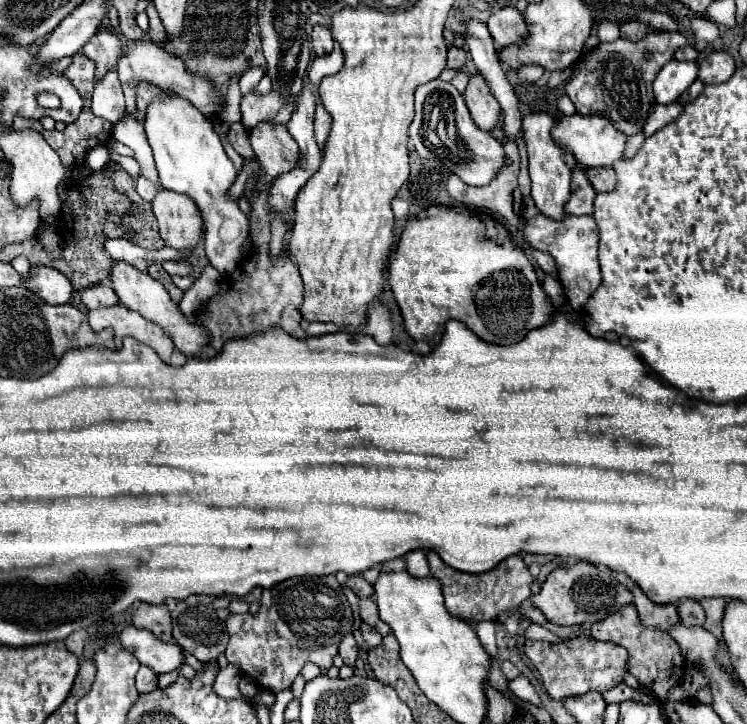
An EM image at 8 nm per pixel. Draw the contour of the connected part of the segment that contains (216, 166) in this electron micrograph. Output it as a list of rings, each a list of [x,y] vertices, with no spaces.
[[[160,90],[160,94],[154,96],[154,100],[146,108],[144,132],[154,152],[162,186],[172,192],[188,194],[198,204],[204,218],[204,246],[210,264],[220,274],[234,272],[242,260],[240,246],[248,236],[248,218],[238,208],[236,200],[230,200],[226,196],[238,172],[228,160],[220,134],[214,130],[212,120],[206,118],[198,108],[194,108],[190,100],[182,100],[182,96],[170,90]]]

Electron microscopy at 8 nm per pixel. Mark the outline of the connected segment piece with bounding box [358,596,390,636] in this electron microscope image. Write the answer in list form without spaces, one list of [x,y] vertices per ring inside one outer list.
[[[372,596],[360,598],[358,606],[360,606],[360,618],[362,618],[362,622],[366,622],[368,626],[372,626],[382,636],[386,636],[390,632],[390,626],[386,622],[382,622],[380,616],[378,616],[378,608],[376,608],[376,602],[374,602]]]

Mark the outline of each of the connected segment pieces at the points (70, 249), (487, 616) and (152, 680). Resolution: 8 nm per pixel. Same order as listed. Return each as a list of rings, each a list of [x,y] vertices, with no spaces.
[[[106,170],[88,174],[88,178],[82,184],[78,182],[68,184],[68,196],[70,196],[68,202],[62,202],[62,214],[58,216],[58,224],[56,224],[58,234],[64,238],[64,258],[56,260],[54,268],[58,266],[68,276],[74,290],[82,292],[86,286],[104,282],[108,278],[106,266],[110,268],[112,258],[102,248],[104,220],[116,218],[116,212],[122,212],[122,216],[126,212],[132,212],[134,204],[126,194],[114,190],[112,182],[106,178]]]
[[[428,550],[426,556],[428,556],[428,564],[430,564],[430,574],[442,582],[446,610],[450,612],[450,616],[456,616],[456,618],[468,622],[470,626],[476,626],[482,620],[498,620],[500,614],[504,614],[508,610],[516,610],[532,594],[530,588],[532,588],[534,578],[530,576],[526,564],[522,562],[522,556],[510,556],[510,558],[502,560],[502,564],[498,564],[496,568],[492,568],[490,572],[484,572],[484,574],[458,572],[454,568],[446,566],[434,550]]]
[[[140,666],[138,674],[136,674],[136,690],[140,694],[146,694],[156,688],[158,688],[158,676],[148,666]]]

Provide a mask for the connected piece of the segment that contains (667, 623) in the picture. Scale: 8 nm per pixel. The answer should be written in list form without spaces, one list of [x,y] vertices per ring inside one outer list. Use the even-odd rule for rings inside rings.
[[[638,586],[632,588],[632,594],[634,594],[634,606],[646,626],[668,630],[670,626],[678,624],[676,604],[656,604]]]

